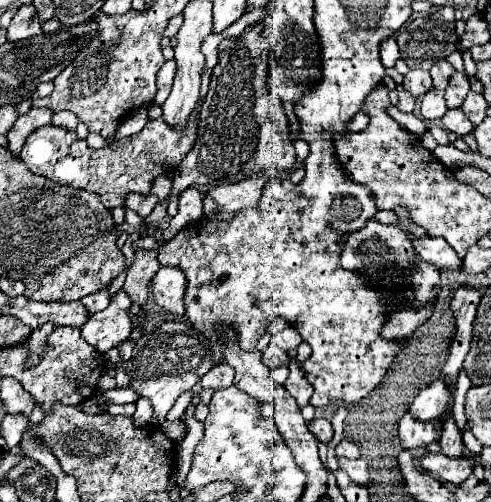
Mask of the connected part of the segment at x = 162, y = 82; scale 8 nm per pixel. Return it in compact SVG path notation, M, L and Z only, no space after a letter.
M168 60L160 68L160 72L158 72L158 92L156 92L154 104L162 104L168 98L170 88L172 88L172 80L174 80L174 72L176 72L176 62L174 60Z

